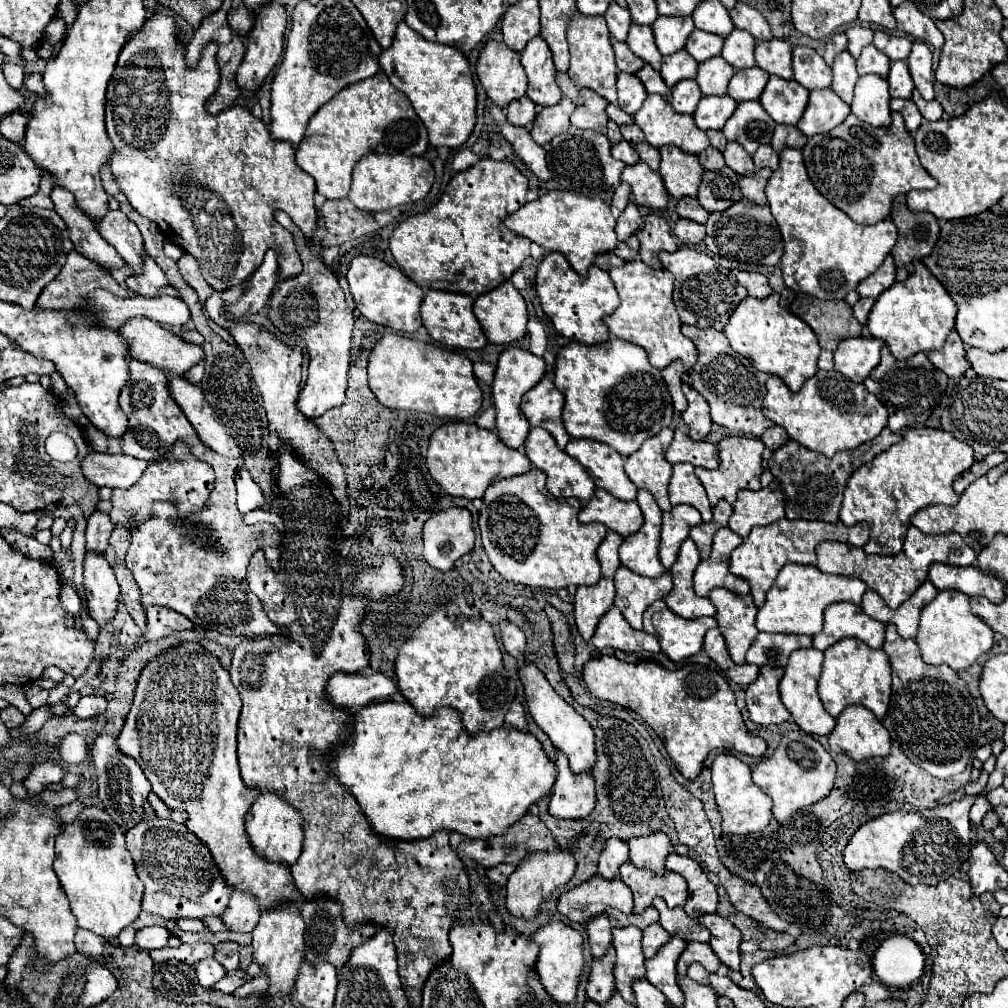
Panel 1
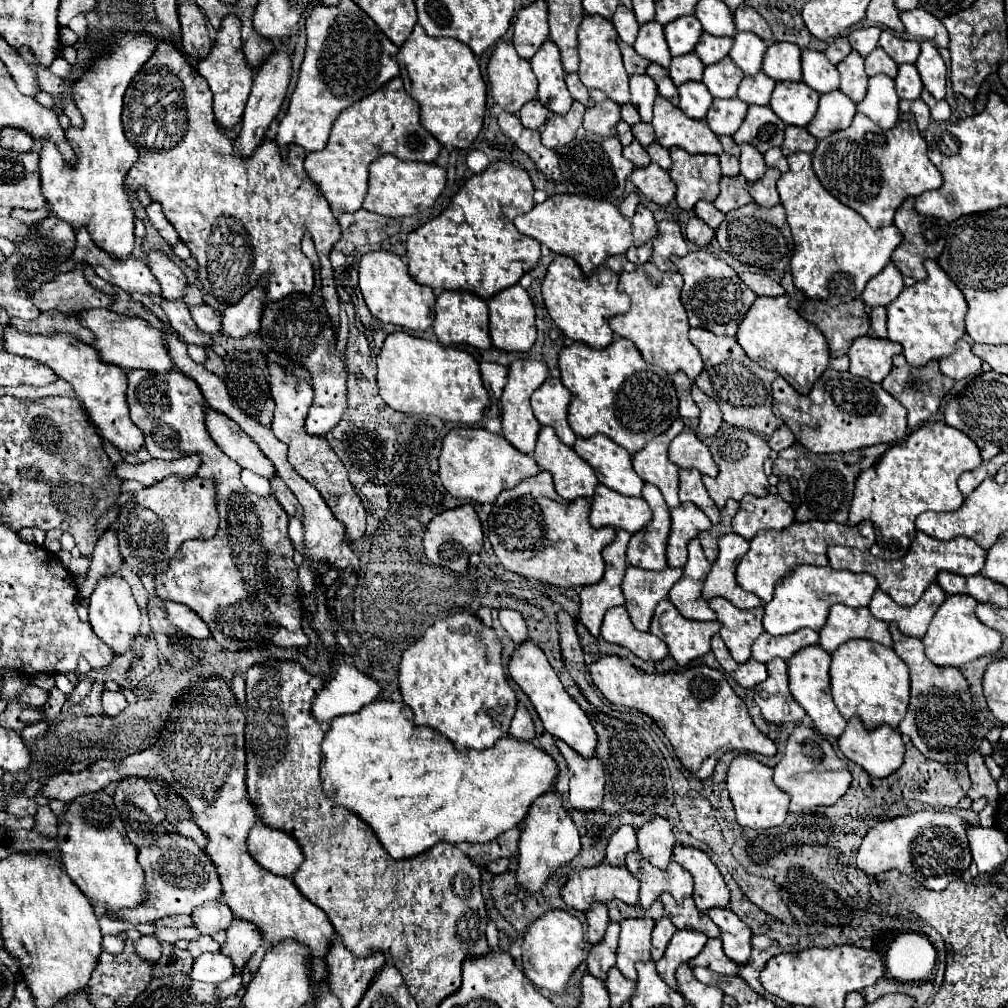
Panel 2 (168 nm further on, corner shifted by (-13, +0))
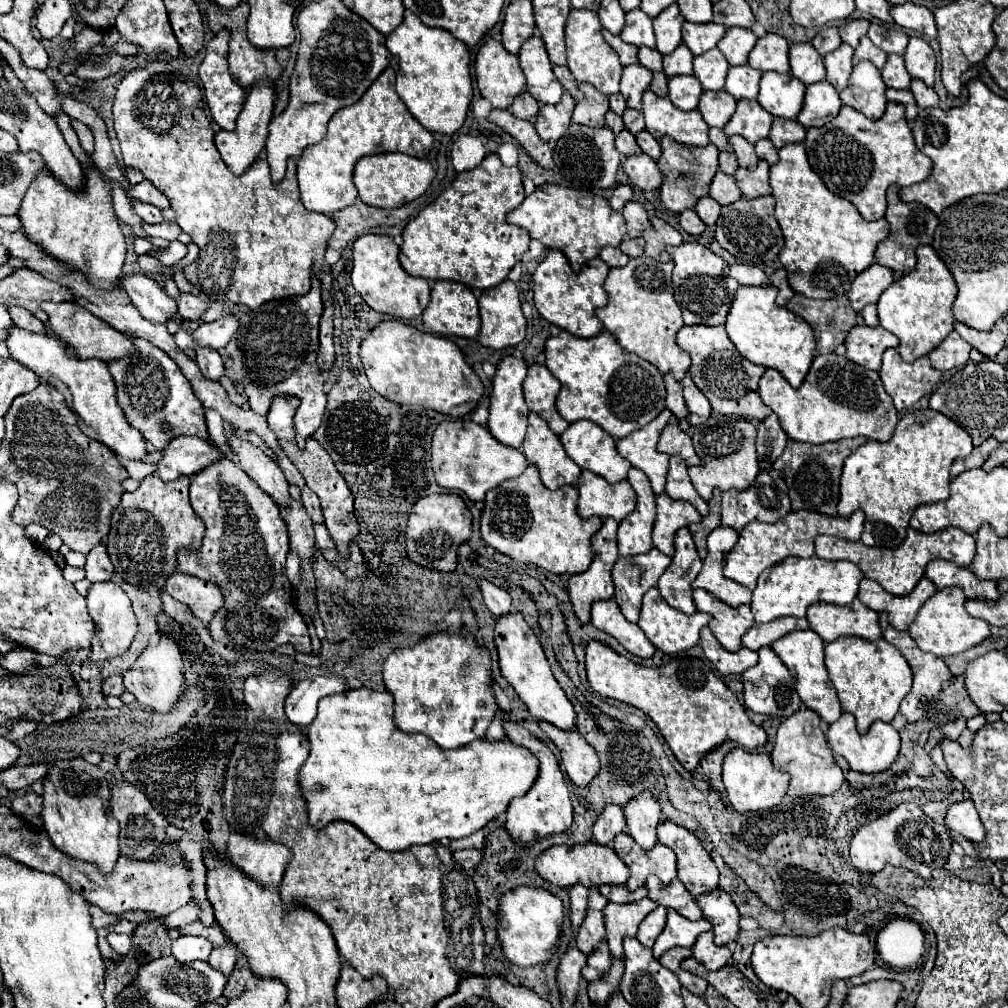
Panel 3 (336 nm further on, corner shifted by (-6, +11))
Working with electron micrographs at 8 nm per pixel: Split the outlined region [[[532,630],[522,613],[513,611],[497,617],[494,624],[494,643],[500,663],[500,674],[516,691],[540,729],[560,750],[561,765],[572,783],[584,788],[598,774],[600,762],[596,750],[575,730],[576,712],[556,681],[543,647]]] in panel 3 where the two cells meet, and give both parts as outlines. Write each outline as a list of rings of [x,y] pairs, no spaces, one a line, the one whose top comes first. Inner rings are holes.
[[[513,611],[497,617],[494,624],[494,643],[500,663],[500,674],[516,691],[535,721],[547,721],[564,732],[575,730],[576,712],[556,681],[543,647],[532,630],[522,613]]]
[[[547,721],[538,726],[560,751],[561,765],[574,785],[584,788],[596,777],[600,762],[596,750],[584,739],[578,730],[561,731]]]

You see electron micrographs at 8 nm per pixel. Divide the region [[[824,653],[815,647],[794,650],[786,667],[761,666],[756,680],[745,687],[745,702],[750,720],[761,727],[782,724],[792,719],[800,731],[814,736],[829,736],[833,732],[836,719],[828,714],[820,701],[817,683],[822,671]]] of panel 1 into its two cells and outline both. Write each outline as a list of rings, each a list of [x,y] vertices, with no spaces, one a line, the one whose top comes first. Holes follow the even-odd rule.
[[[815,647],[794,650],[790,654],[779,685],[779,694],[782,703],[791,714],[791,719],[800,727],[800,731],[814,736],[829,736],[833,732],[836,719],[828,714],[820,701],[817,683],[822,671],[824,653]]]
[[[761,666],[756,680],[744,688],[747,711],[754,724],[768,727],[769,724],[782,724],[791,719],[779,694],[783,673],[784,669],[780,667]]]

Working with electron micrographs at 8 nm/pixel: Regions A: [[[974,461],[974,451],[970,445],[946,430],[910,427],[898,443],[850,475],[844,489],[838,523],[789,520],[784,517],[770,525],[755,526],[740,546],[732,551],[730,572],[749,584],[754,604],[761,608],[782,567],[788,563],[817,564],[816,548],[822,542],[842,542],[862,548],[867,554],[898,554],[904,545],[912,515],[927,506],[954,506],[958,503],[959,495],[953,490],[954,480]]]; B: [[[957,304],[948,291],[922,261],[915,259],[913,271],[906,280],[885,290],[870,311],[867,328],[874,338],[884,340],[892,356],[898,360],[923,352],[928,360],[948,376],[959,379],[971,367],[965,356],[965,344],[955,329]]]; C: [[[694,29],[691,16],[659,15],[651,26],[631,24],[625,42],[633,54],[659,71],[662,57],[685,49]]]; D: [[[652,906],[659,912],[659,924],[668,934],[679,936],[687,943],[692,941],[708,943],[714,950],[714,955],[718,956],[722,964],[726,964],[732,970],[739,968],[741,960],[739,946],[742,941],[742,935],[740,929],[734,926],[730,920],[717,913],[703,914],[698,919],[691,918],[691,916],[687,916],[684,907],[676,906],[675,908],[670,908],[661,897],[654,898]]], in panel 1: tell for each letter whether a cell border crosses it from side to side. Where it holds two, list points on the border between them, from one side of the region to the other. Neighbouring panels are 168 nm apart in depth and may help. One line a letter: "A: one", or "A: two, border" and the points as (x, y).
A: two, border (839, 521), (849, 525), (853, 521), (862, 520), (869, 527), (869, 536), (862, 547)
B: two, border (954, 329), (946, 336), (939, 349), (927, 353)
C: two, border (651, 26), (655, 46), (663, 55)
D: two, border (697, 919), (709, 932), (710, 935), (707, 942)

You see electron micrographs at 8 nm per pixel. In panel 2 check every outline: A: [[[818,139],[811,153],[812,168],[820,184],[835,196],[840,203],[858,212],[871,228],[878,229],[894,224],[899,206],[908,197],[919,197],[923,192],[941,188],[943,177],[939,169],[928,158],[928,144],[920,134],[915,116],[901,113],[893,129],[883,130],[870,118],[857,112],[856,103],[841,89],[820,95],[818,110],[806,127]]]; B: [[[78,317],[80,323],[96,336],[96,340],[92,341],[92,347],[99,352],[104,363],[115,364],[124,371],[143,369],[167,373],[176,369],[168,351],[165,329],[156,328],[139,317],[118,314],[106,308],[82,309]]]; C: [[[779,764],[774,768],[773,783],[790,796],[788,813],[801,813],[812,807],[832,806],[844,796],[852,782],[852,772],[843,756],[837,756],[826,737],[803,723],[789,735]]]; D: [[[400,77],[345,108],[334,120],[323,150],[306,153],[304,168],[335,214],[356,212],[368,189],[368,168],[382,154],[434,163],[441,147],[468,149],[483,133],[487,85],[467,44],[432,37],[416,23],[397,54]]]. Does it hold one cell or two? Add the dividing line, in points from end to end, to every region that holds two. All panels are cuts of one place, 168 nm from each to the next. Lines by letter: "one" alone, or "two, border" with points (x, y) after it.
A: two, border (856, 111), (847, 127), (834, 131), (818, 140)
B: one
C: one
D: two, border (400, 76), (404, 89), (418, 104), (422, 125), (442, 145)

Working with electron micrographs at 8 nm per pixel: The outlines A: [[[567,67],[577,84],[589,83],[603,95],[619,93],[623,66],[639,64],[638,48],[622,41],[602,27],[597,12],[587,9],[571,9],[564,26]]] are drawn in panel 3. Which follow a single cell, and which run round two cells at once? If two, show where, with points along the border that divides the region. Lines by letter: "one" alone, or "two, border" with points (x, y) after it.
A: two, border (603, 28), (601, 33), (603, 40), (614, 51), (618, 60), (623, 65)

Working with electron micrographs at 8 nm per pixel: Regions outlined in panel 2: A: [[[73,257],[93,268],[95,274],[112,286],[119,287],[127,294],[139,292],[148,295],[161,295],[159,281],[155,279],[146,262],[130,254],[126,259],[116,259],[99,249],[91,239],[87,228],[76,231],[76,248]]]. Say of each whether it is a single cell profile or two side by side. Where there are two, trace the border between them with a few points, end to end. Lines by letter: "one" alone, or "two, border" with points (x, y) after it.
A: one

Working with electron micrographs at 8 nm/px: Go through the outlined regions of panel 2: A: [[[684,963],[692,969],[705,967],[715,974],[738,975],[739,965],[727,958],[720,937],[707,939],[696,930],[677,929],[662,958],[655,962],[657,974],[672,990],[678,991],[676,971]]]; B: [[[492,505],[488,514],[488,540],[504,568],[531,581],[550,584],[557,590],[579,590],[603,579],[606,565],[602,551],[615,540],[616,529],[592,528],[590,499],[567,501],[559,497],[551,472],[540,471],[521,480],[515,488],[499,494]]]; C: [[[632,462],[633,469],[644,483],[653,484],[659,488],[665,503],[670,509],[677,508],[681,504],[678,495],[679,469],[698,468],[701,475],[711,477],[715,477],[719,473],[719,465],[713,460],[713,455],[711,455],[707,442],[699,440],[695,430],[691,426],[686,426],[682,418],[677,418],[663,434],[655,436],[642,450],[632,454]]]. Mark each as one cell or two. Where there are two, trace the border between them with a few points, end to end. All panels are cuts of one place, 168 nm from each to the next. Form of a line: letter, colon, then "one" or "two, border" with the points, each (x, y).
A: two, border (708, 939), (698, 953), (685, 962)
B: one
C: two, border (686, 427), (670, 442), (667, 450), (668, 457), (680, 468)

